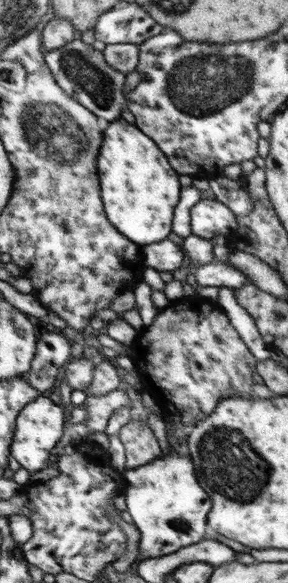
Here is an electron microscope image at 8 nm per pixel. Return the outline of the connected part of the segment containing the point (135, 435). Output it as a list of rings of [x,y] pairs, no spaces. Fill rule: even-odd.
[[[132,420],[123,426],[119,434],[126,446],[128,468],[137,468],[163,456],[163,450],[151,431],[148,422]]]

